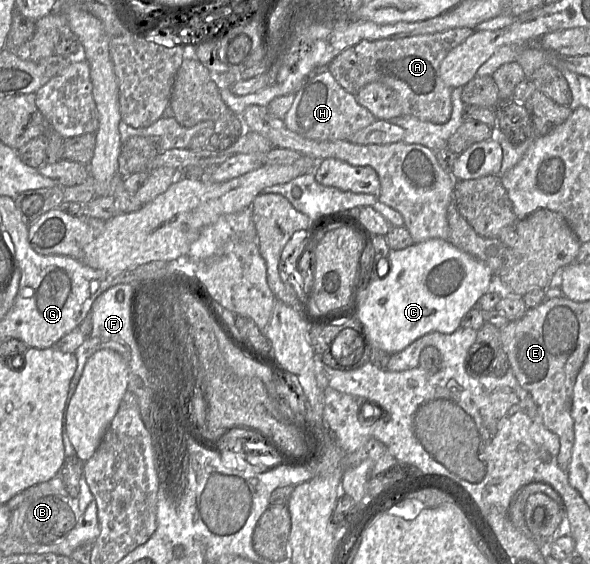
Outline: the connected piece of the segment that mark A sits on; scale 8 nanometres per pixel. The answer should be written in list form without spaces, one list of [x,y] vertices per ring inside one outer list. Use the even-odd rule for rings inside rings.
[[[463,27],[398,39],[362,40],[334,58],[328,65],[328,70],[338,84],[353,96],[365,85],[380,82],[395,92],[402,115],[444,124],[452,113],[452,88],[441,79],[439,67],[447,54],[472,33],[473,29]]]

